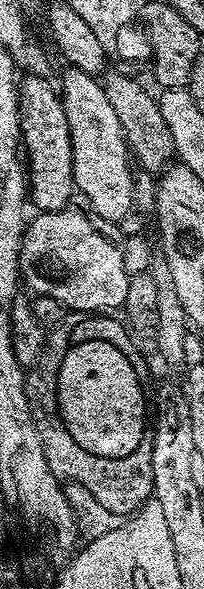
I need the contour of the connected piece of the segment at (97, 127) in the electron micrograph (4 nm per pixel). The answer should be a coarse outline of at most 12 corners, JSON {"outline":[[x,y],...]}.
{"outline":[[63,70],[74,188],[95,218],[134,209],[120,120],[95,74]]}

